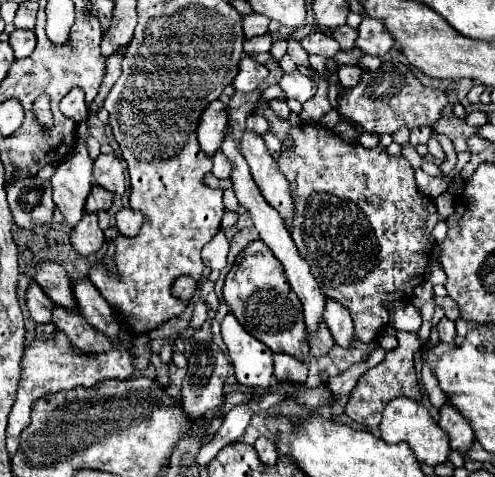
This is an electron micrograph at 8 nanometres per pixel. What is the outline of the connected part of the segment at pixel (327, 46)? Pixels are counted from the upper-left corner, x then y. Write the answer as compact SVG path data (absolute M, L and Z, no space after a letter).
M312 32L312 34L304 36L300 40L300 44L308 54L320 54L324 58L332 58L340 50L336 40L332 36L328 36L328 34L322 34L322 32Z

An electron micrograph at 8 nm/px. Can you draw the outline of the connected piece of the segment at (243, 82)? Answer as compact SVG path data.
M244 56L240 60L240 72L234 80L234 88L238 92L252 92L264 82L266 76L268 76L268 68L264 64L258 64L252 56Z

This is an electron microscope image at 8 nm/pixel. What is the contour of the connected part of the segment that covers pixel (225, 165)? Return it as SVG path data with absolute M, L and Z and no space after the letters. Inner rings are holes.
M218 150L218 152L212 156L212 162L214 162L212 174L214 174L216 178L230 178L232 166L230 166L230 160L226 160L226 154L224 154L222 150Z

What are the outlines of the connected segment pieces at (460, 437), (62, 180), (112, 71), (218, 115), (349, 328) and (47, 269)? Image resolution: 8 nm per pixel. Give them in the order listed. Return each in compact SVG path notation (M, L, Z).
M450 404L442 406L438 426L448 434L452 450L462 452L462 454L466 454L470 450L470 446L474 442L474 432L472 432L470 424Z
M88 122L78 124L78 142L74 152L56 168L54 176L50 178L54 204L70 226L76 226L84 216L84 202L92 188L92 160L84 144L84 134L88 134L88 130Z
M122 48L120 54L112 54L112 56L106 58L106 76L104 76L104 82L102 82L102 86L100 86L100 92L98 92L96 100L90 104L90 116L96 114L98 106L102 106L106 94L110 92L110 88L112 88L114 82L118 80L118 76L120 76L120 62L122 62L122 54L124 54L124 50L126 50L126 48Z
M216 100L202 112L198 124L198 142L208 156L212 156L212 152L222 146L222 136L226 136L228 126L230 118L228 106L224 102Z
M326 298L322 320L330 328L336 344L348 346L354 340L354 324L352 324L352 316L350 316L346 306L338 304L336 300Z
M40 262L36 266L36 270L38 270L36 282L52 298L52 302L56 306L62 306L62 308L78 314L78 306L76 306L76 300L72 294L72 282L70 282L66 270L56 262Z

